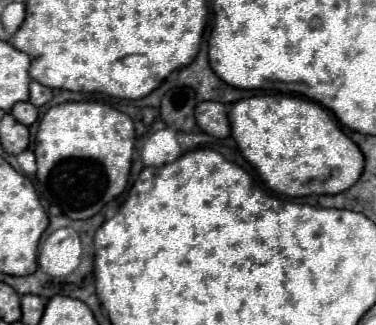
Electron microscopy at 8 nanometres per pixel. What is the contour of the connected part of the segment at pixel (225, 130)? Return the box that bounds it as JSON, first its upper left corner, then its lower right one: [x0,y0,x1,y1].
[196,102,230,138]

